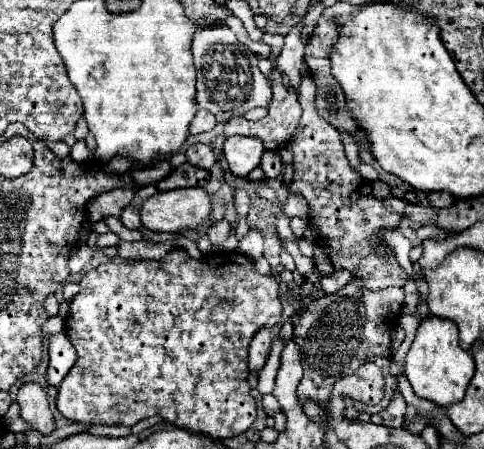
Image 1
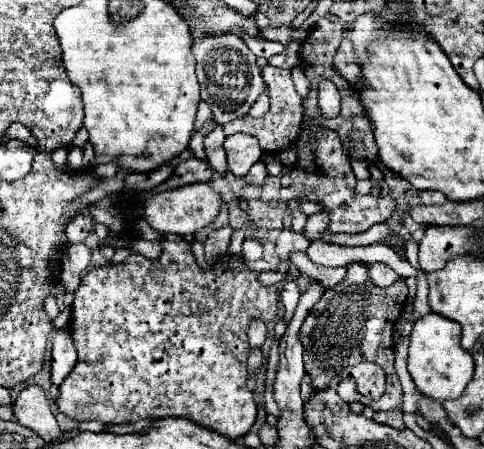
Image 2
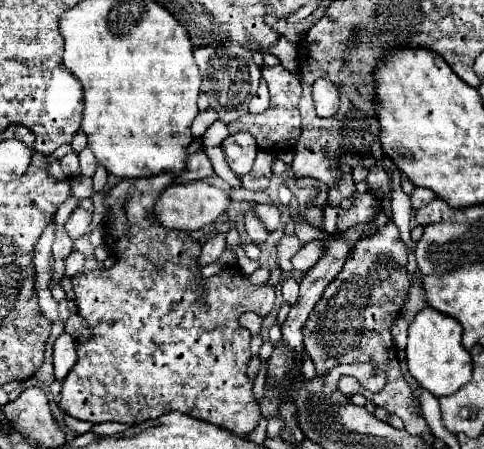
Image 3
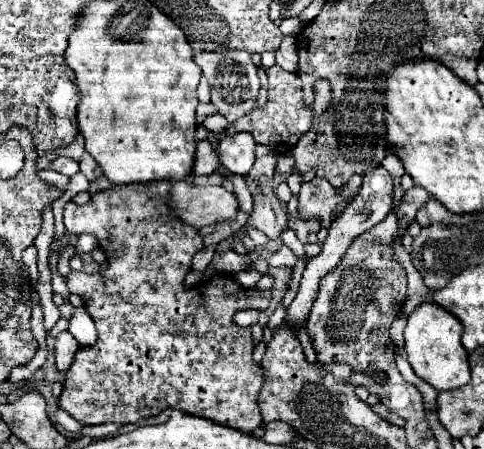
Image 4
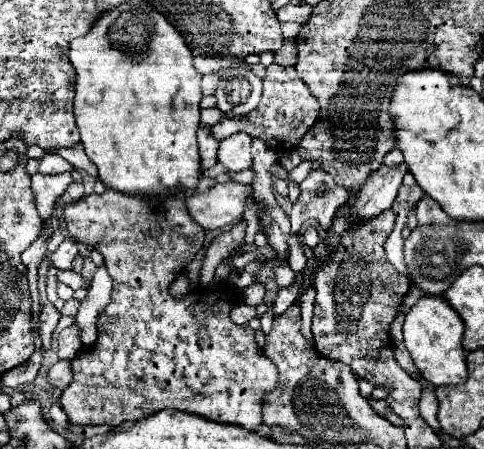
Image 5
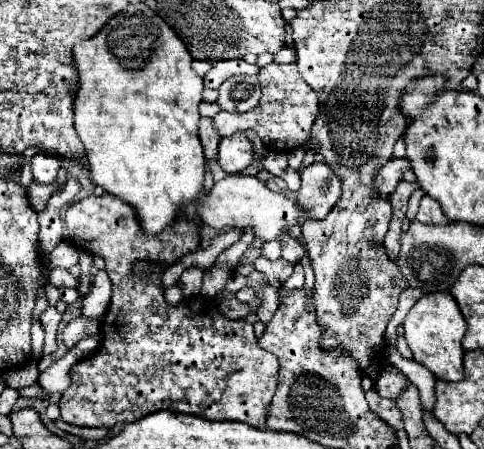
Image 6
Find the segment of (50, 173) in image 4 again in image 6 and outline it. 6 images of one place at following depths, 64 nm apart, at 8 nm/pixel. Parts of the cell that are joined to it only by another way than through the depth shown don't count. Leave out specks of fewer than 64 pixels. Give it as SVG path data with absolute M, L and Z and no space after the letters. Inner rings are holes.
M54 180L52 184L38 184L38 182L32 182L32 184L28 186L28 194L30 194L32 206L34 206L38 212L42 212L42 210L46 208L48 198L50 198L54 192L58 192L58 182L56 182L56 180Z

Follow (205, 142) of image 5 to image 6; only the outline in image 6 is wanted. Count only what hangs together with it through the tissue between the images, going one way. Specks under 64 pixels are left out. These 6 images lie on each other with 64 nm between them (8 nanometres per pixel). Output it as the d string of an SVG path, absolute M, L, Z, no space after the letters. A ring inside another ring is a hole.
M202 118L200 120L200 142L202 142L202 148L204 148L204 156L206 160L214 160L216 154L218 154L218 142L220 142L220 136L212 124L210 118Z

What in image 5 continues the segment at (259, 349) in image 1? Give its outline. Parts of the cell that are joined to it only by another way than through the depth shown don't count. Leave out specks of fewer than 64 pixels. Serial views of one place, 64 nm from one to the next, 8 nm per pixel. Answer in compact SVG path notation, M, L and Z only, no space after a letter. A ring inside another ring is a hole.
M238 302L230 312L230 318L236 324L248 324L254 316L256 316L256 308L248 306L248 304L242 304L242 302Z

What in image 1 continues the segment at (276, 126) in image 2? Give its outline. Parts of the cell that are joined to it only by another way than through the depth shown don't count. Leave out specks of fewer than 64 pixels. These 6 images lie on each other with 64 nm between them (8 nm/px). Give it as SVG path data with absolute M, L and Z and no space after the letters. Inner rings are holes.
M272 72L272 80L274 80L272 84L274 98L268 114L258 122L232 118L224 128L224 136L236 136L236 134L256 136L264 140L266 150L278 150L288 144L292 132L296 130L296 124L300 124L302 108L294 90L284 88L278 72Z

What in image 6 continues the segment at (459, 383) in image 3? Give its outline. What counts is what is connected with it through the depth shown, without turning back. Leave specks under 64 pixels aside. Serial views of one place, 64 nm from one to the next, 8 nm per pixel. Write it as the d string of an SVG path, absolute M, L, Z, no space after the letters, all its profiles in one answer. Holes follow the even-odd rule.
M436 292L436 294L424 294L412 310L404 318L404 338L408 342L408 348L412 350L412 356L418 364L428 368L436 380L446 382L460 382L464 380L464 366L462 366L462 336L466 332L464 316L460 314L460 308L450 298L448 292Z

